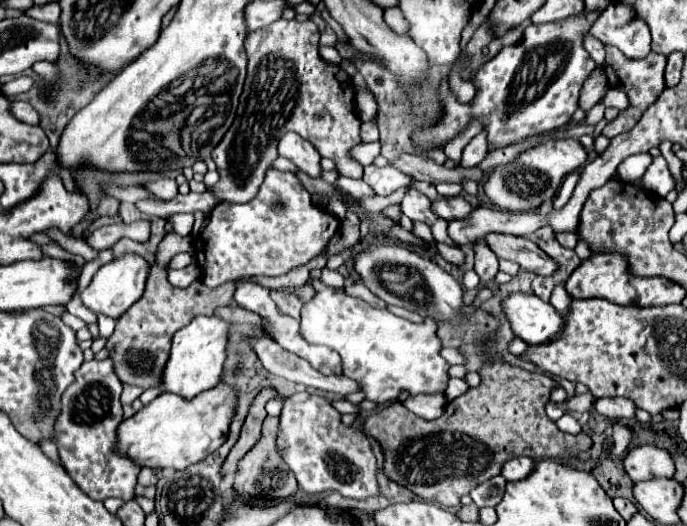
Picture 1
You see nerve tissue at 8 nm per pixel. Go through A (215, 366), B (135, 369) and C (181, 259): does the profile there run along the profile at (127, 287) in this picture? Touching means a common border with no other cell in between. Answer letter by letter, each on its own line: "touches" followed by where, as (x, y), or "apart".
A: apart
B: touches (139, 298)
C: apart

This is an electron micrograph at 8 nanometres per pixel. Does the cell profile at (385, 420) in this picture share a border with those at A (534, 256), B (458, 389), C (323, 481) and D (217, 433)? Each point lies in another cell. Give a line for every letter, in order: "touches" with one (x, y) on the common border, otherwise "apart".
A: apart
B: touches (459, 396)
C: touches (361, 431)
D: apart

